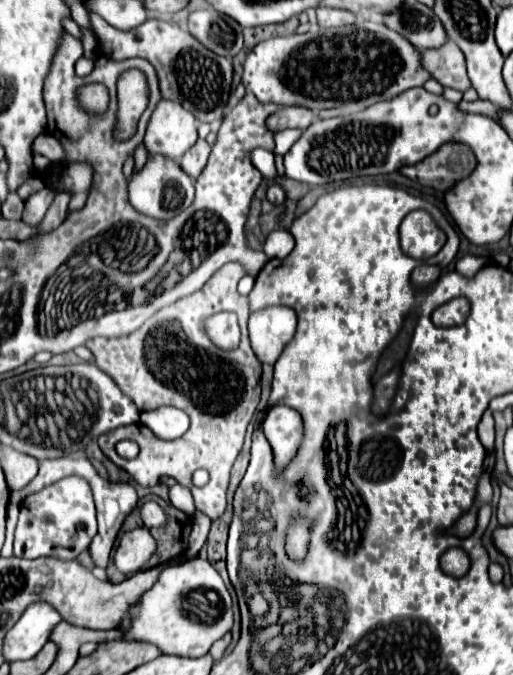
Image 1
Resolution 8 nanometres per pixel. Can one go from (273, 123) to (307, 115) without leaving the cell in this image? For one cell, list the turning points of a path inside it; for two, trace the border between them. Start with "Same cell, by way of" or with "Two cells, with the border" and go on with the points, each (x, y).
Same cell, by way of (289, 113)

